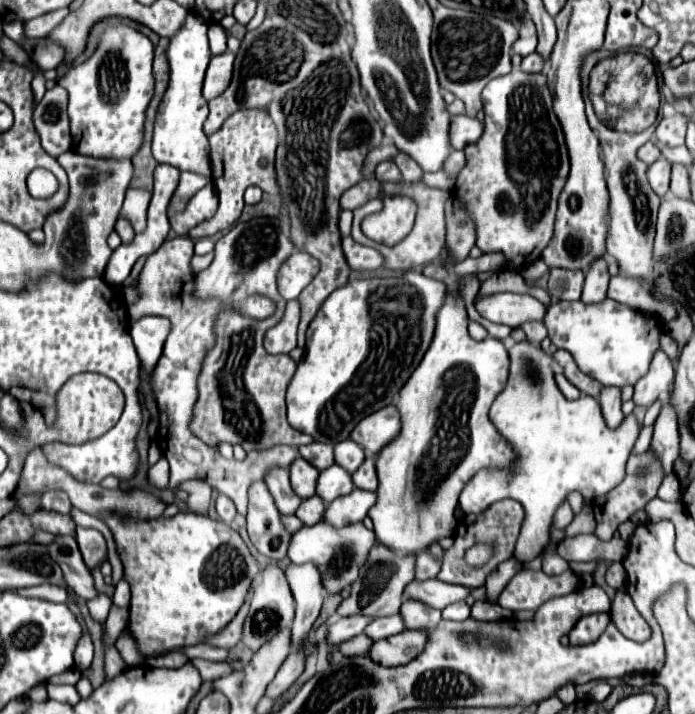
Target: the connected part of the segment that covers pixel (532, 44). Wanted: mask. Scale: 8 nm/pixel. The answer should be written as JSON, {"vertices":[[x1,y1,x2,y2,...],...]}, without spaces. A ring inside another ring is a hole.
{"vertices":[[522,19,520,23,520,37,514,43,514,53,518,53,520,57,530,55,536,49,536,27,530,19]]}

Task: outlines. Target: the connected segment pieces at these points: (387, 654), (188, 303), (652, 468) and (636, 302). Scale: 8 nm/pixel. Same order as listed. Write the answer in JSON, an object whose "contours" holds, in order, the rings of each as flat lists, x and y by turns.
{"contours":[[[406,629,398,635,380,639,372,645,368,655,372,655,376,663,386,667,410,663,420,655,420,651,424,651,428,643,428,631,430,629]],[[176,237,164,243,156,253,152,253,140,273,138,287,140,287,140,301,128,307,128,317,134,321,140,315,160,315,170,319,172,329,164,343,162,357,152,373,152,385,156,391,156,403,160,411,160,427,158,427,158,445,164,457,170,463,170,483,166,489,176,491,180,483,190,479,206,481,214,491,228,495,238,511,246,511,248,507,248,487,254,481,264,481,264,475,274,467,290,467,292,461,298,457,296,447,272,447,268,451,250,451,246,461,226,461,218,450,212,449,192,435,192,407,198,399,198,375,204,361,204,355,212,349,216,341,214,325,222,311,238,311,244,317,270,317,276,311,276,303,264,295,250,295,240,303,226,303,222,299,200,299,194,295,196,285,192,271,192,255,194,255,194,241,190,237]],[[648,451,642,453,642,455,634,455,634,457,628,458,628,465,626,465,626,477,624,481,606,495,604,499,604,505,602,505,602,517,600,517,600,523,596,527,596,535,600,539,610,539,616,531,616,527,626,521,632,513,636,513,638,509,642,509,650,499,656,497,656,491,660,487,660,481,662,481,662,467,660,463,656,461,654,455,650,455]],[[620,275,610,279,608,297,614,301,620,301,620,303,626,303,630,307,636,307,638,311,650,311,654,315,660,315,662,321,672,321,678,315,676,307,672,303,652,297,652,293,648,293,640,281,624,279]]]}

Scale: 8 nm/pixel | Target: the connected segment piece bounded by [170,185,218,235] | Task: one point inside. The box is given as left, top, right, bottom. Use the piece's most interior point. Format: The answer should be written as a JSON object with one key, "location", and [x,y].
{"location":[202,205]}

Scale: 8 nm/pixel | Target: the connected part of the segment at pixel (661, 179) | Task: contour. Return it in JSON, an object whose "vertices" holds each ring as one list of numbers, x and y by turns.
{"vertices":[[658,159,648,167,648,183,656,195,664,197,670,185,670,163,666,159]]}

